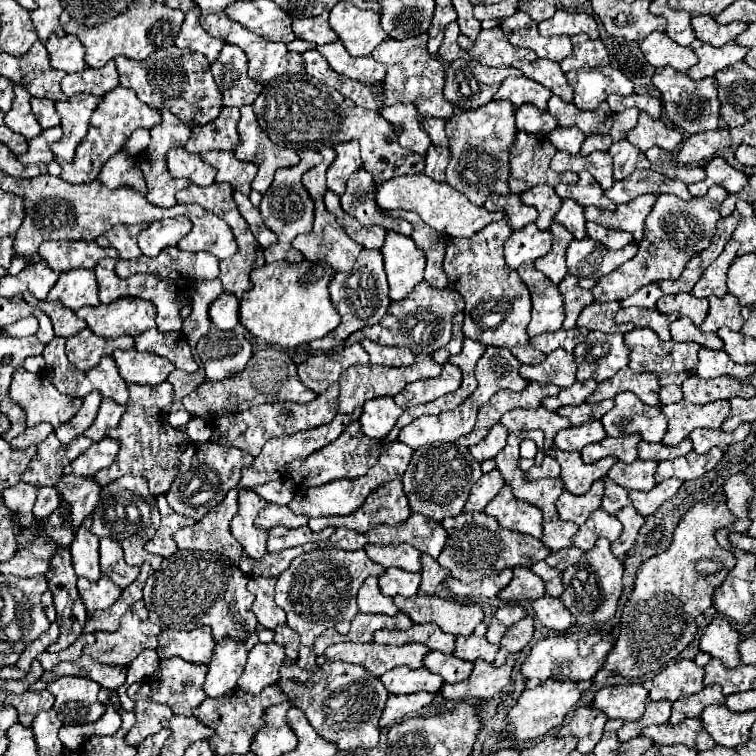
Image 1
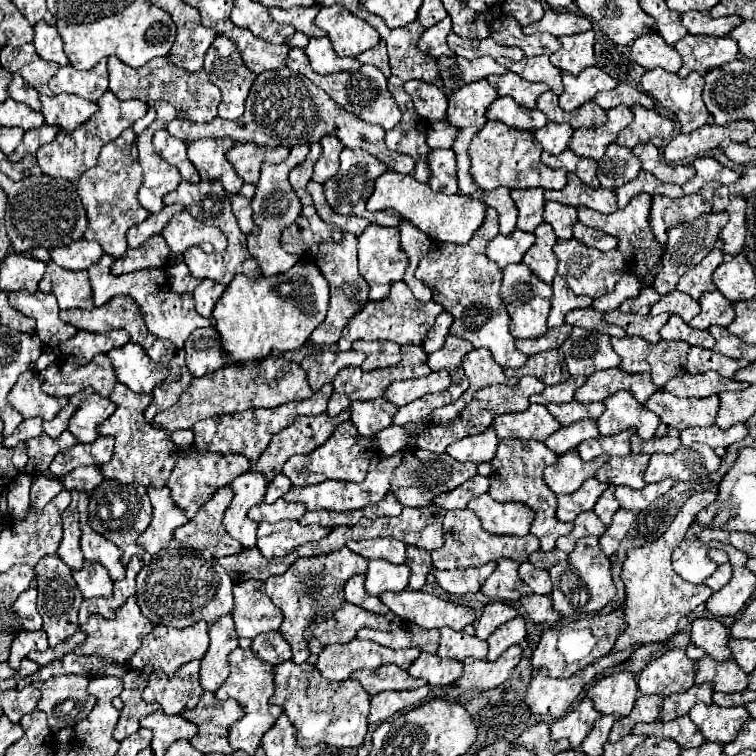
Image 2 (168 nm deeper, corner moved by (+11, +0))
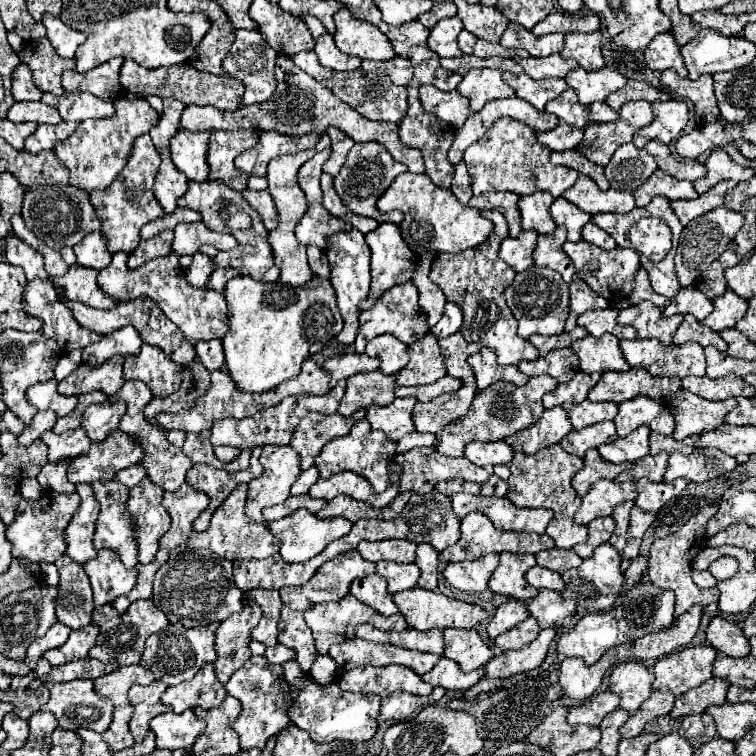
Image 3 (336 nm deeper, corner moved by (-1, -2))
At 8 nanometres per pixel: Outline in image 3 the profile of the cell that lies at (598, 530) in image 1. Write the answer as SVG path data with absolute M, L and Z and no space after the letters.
M600 517L600 519L590 521L590 523L588 523L588 541L582 543L582 545L576 545L574 551L576 551L582 559L586 559L588 555L592 555L592 551L594 551L598 545L602 545L602 543L606 543L606 541L610 539L614 527L616 527L616 521L614 521L612 517Z

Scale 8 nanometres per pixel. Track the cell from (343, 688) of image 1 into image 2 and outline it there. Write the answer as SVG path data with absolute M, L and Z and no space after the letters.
M284 661L274 667L274 705L282 707L298 731L298 745L314 747L318 743L328 743L334 747L360 747L366 735L366 717L370 709L370 695L358 681L328 681L320 671L310 665L296 665L294 661Z

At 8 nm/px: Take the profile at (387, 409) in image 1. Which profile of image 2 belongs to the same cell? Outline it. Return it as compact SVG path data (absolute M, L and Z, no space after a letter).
M378 397L372 401L356 401L350 405L350 411L358 433L364 437L374 437L378 431L392 423L396 405L388 403L384 397Z

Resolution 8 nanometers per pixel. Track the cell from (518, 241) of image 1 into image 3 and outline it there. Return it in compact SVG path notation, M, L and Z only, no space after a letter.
M522 231L516 239L506 237L500 245L500 259L506 261L510 267L516 271L526 271L534 265L532 261L532 251L536 247L536 231Z

